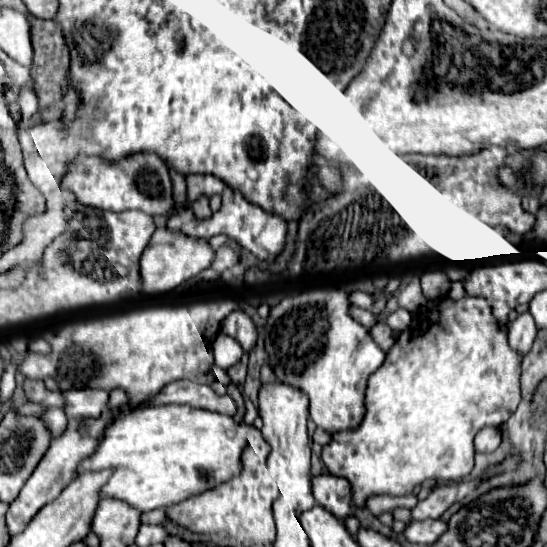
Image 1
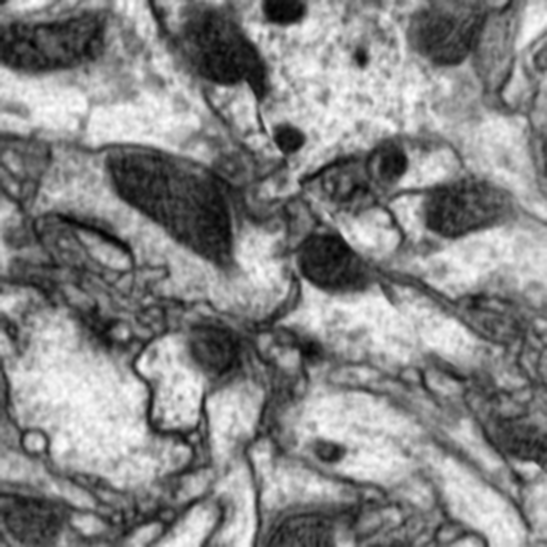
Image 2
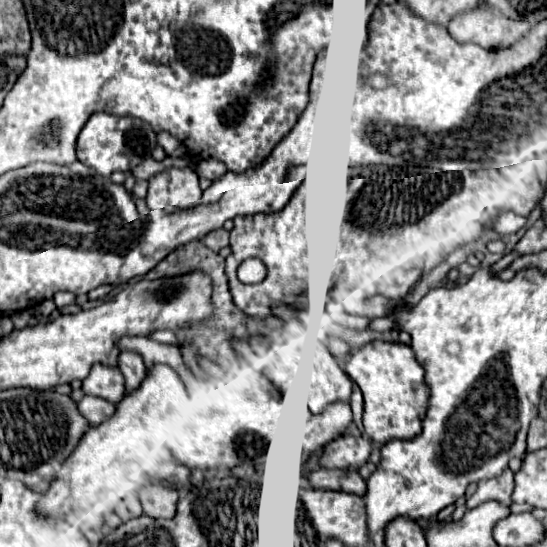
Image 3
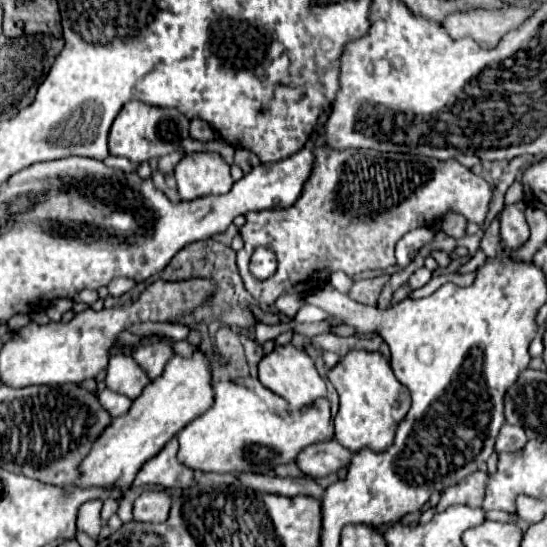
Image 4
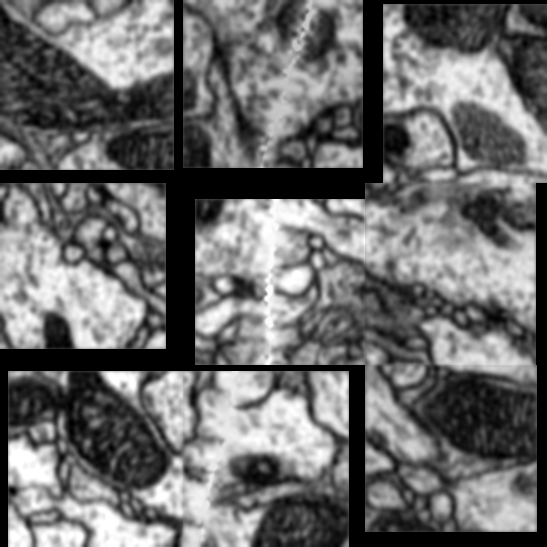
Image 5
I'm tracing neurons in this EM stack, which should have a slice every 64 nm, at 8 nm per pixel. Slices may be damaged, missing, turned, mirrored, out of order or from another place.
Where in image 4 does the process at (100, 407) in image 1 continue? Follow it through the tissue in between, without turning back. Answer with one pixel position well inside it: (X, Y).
(126, 377)

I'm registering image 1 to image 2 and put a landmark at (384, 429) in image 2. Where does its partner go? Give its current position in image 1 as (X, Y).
(152, 445)

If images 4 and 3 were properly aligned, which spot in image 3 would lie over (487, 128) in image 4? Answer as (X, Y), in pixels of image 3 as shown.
(496, 140)

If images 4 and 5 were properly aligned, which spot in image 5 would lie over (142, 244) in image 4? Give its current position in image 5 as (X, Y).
(390, 252)

